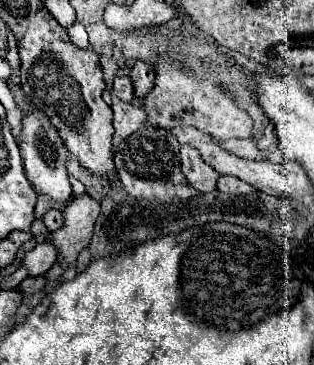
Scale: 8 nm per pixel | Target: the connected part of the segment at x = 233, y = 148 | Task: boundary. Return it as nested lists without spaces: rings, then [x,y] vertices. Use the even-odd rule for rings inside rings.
[[[226,139],[226,141],[216,141],[222,149],[246,157],[246,159],[262,159],[262,153],[256,149],[256,143],[250,139]]]

